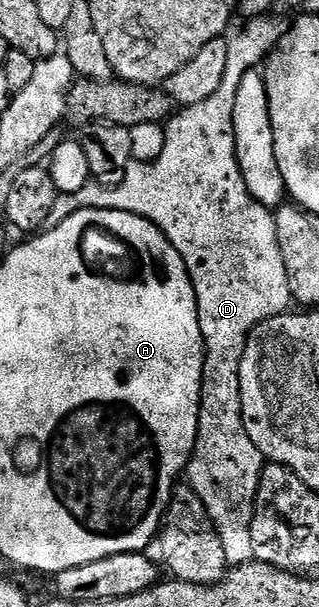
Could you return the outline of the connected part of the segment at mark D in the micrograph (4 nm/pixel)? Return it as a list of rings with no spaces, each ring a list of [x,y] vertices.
[[[268,17],[251,18],[234,38],[228,39],[227,72],[213,95],[203,104],[178,109],[164,123],[165,143],[163,152],[153,162],[132,161],[125,167],[116,184],[102,184],[96,180],[86,182],[79,192],[58,194],[55,208],[51,208],[50,223],[67,220],[80,210],[122,210],[151,220],[167,236],[167,240],[183,256],[183,264],[193,281],[197,297],[200,332],[204,340],[205,362],[201,385],[201,408],[197,443],[187,467],[187,482],[193,487],[199,500],[209,513],[213,527],[219,532],[223,548],[227,552],[230,567],[254,561],[251,548],[251,520],[253,503],[261,483],[263,459],[259,448],[251,444],[241,415],[241,385],[239,372],[241,362],[249,349],[249,334],[262,322],[286,313],[293,302],[293,293],[287,280],[287,268],[283,264],[283,252],[279,252],[279,240],[275,232],[275,217],[270,207],[261,206],[247,192],[247,184],[237,163],[235,148],[235,98],[239,96],[239,84],[249,70],[257,70],[271,53]]]

